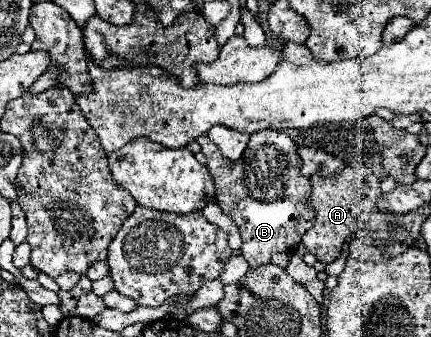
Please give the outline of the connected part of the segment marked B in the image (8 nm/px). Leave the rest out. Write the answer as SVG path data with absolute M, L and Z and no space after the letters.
M263 129L251 135L243 157L229 161L219 147L207 137L197 137L203 155L207 157L207 169L215 181L215 199L225 215L239 227L243 245L241 255L249 267L271 263L273 253L287 253L301 243L301 237L311 229L315 221L315 209L311 205L309 177L301 175L301 161L297 157L295 141L275 129Z

